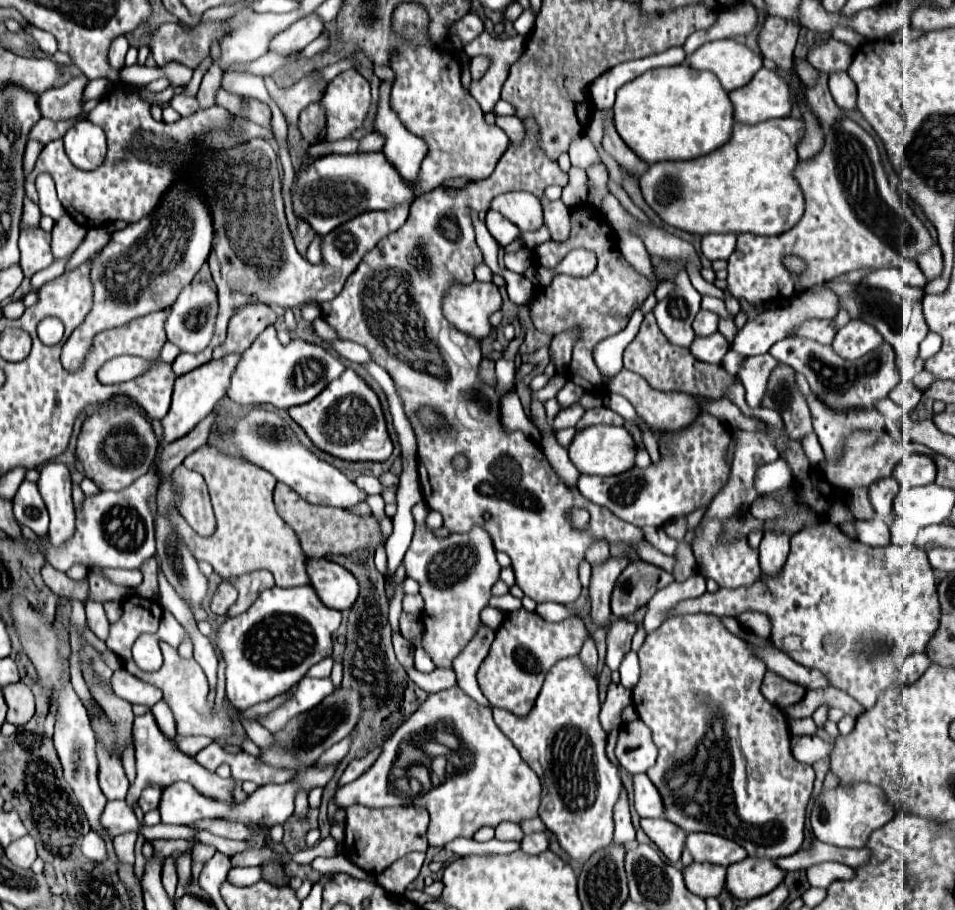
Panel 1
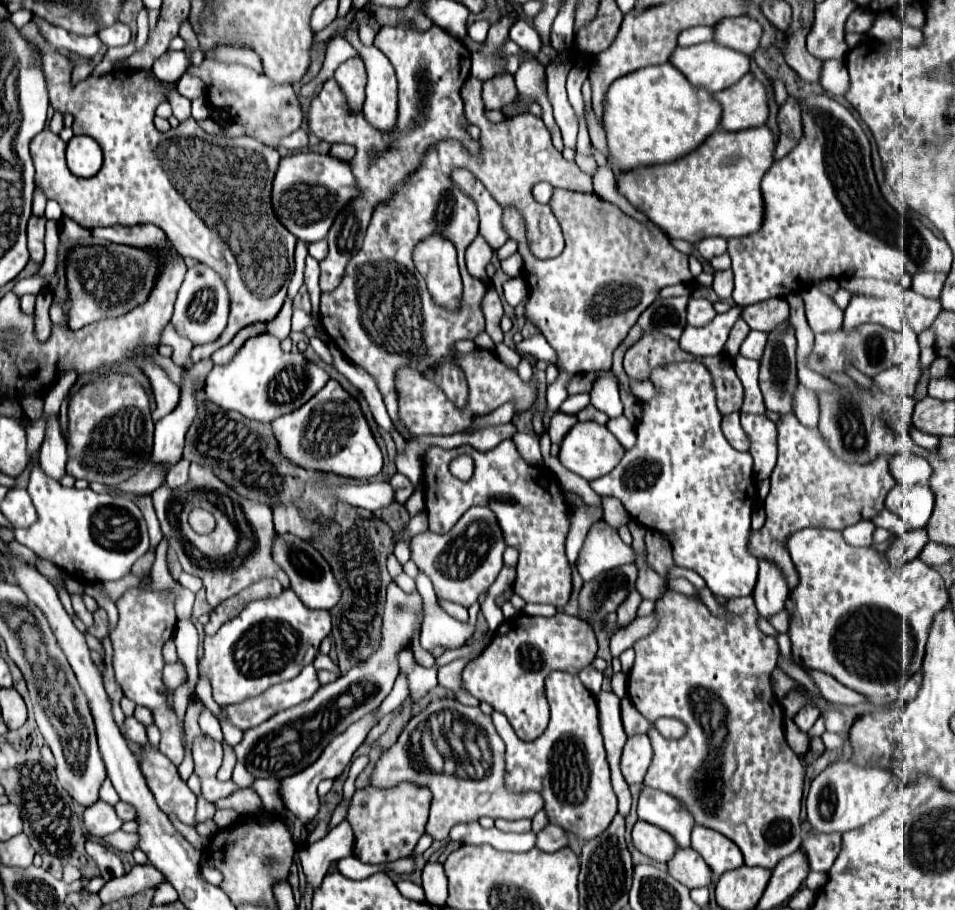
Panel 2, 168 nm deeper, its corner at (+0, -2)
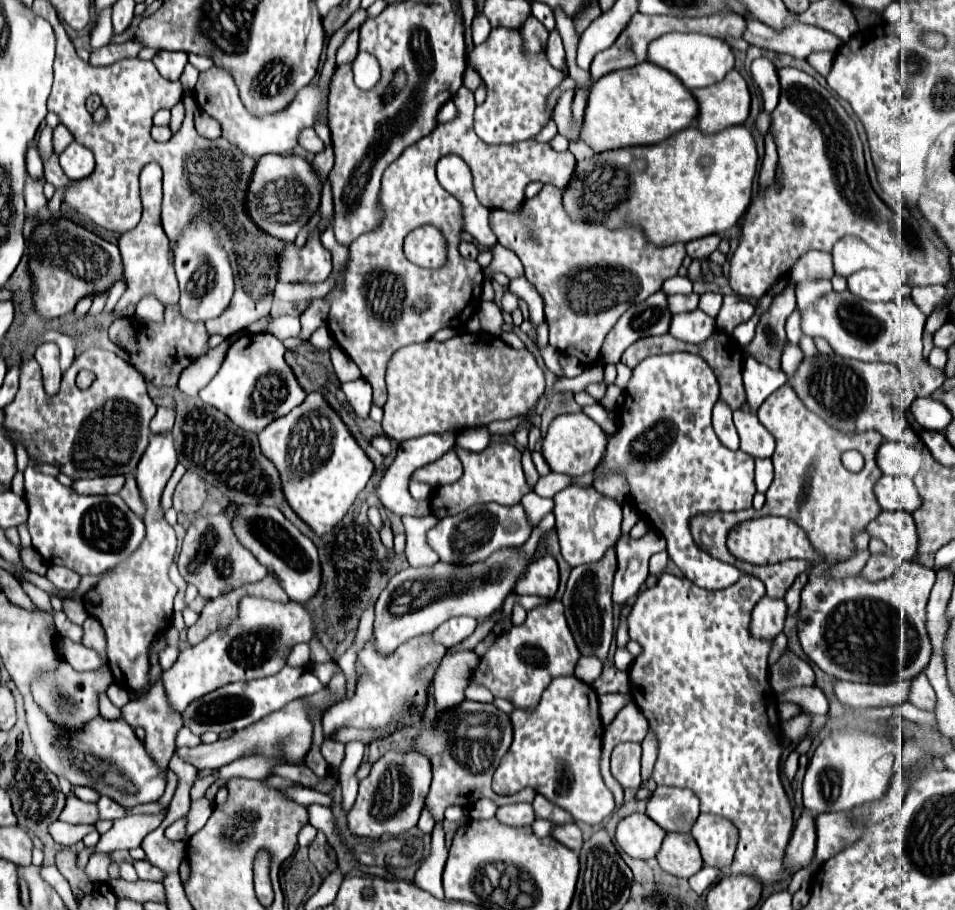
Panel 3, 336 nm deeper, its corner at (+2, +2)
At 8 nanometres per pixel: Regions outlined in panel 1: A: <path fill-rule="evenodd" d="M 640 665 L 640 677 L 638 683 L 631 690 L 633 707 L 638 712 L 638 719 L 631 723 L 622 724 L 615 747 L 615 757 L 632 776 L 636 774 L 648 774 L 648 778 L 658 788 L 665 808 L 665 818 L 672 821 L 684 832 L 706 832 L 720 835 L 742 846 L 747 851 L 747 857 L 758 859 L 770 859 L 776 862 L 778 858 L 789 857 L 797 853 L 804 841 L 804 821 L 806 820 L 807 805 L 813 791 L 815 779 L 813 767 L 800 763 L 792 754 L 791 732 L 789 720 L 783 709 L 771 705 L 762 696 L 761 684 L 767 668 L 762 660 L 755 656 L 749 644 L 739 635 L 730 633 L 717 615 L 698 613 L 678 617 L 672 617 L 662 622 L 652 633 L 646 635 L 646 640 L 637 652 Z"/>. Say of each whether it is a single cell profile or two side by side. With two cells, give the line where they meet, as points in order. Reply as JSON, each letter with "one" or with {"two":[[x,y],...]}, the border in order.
{"A":{"two":[[638,718],[649,729],[657,749],[655,762],[647,773]]}}

